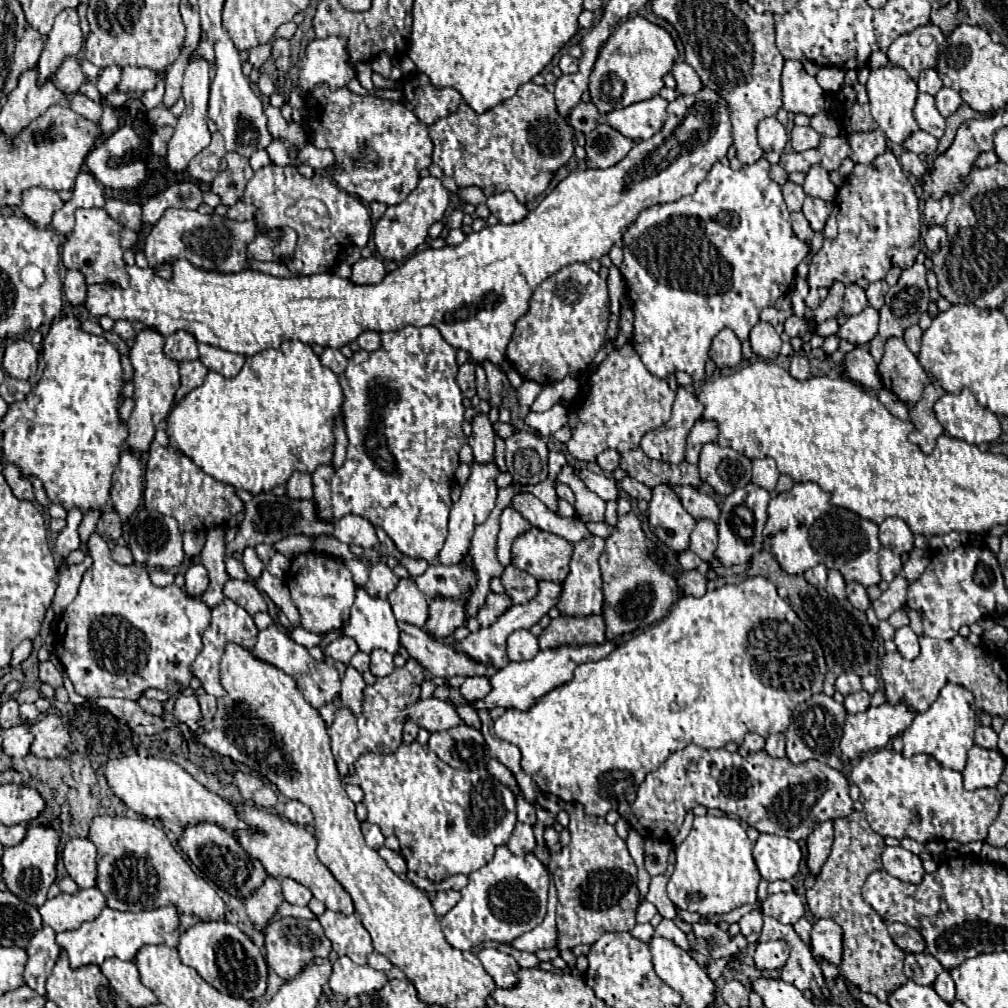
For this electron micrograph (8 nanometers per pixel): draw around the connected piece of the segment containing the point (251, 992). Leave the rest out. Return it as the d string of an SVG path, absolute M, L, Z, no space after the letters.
M222 919L198 923L180 933L178 953L184 965L194 967L198 975L220 993L246 1001L260 999L266 993L266 981L268 981L266 959L262 951L252 943L252 939L246 933L242 933L236 925L230 925Z

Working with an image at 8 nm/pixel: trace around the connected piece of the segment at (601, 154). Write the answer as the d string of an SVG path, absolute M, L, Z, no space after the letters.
M600 123L596 129L586 133L586 163L594 169L612 167L622 161L634 145L634 139L624 137L608 123Z

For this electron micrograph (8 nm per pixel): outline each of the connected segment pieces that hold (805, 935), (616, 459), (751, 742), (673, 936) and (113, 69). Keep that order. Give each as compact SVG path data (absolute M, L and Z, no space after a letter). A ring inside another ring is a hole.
M802 917L796 925L794 925L794 931L800 935L800 939L810 947L810 933L812 933L812 923L806 919L806 917Z
M608 449L608 451L602 451L602 453L598 455L598 459L596 459L598 467L600 467L602 471L606 471L606 473L620 469L620 461L622 461L622 455L620 455L616 449Z
M748 733L742 747L748 751L762 751L764 749L764 737L760 737L756 733Z
M664 919L664 921L654 929L654 933L660 935L660 937L666 937L666 939L670 939L670 941L674 941L676 945L680 945L680 947L686 949L686 951L691 950L688 941L686 941L686 933L684 933L672 919Z
M110 65L110 67L102 69L102 73L100 73L98 81L96 81L98 91L100 91L102 95L108 95L112 89L118 87L120 75L122 75L122 67L118 67L118 65Z

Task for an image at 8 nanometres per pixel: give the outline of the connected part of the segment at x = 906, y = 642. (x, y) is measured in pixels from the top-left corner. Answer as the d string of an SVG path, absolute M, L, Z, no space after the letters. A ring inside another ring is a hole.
M906 625L906 627L900 627L894 635L894 643L900 651L900 655L908 661L916 659L920 655L920 641L918 641L918 635Z

